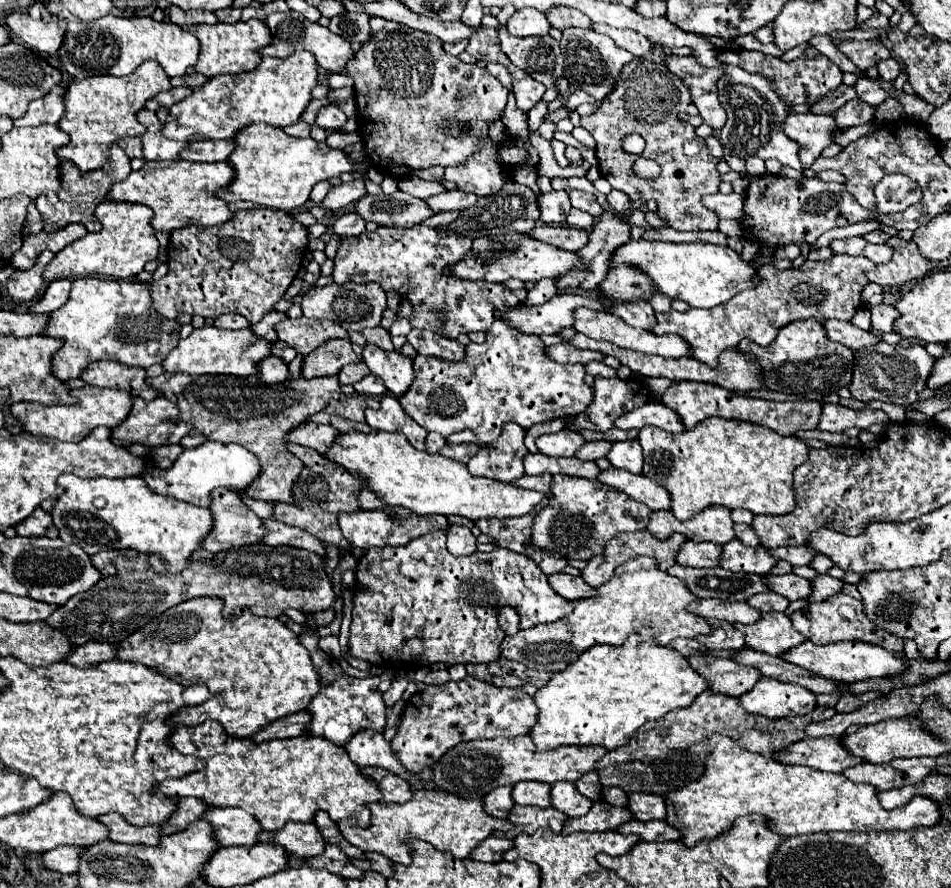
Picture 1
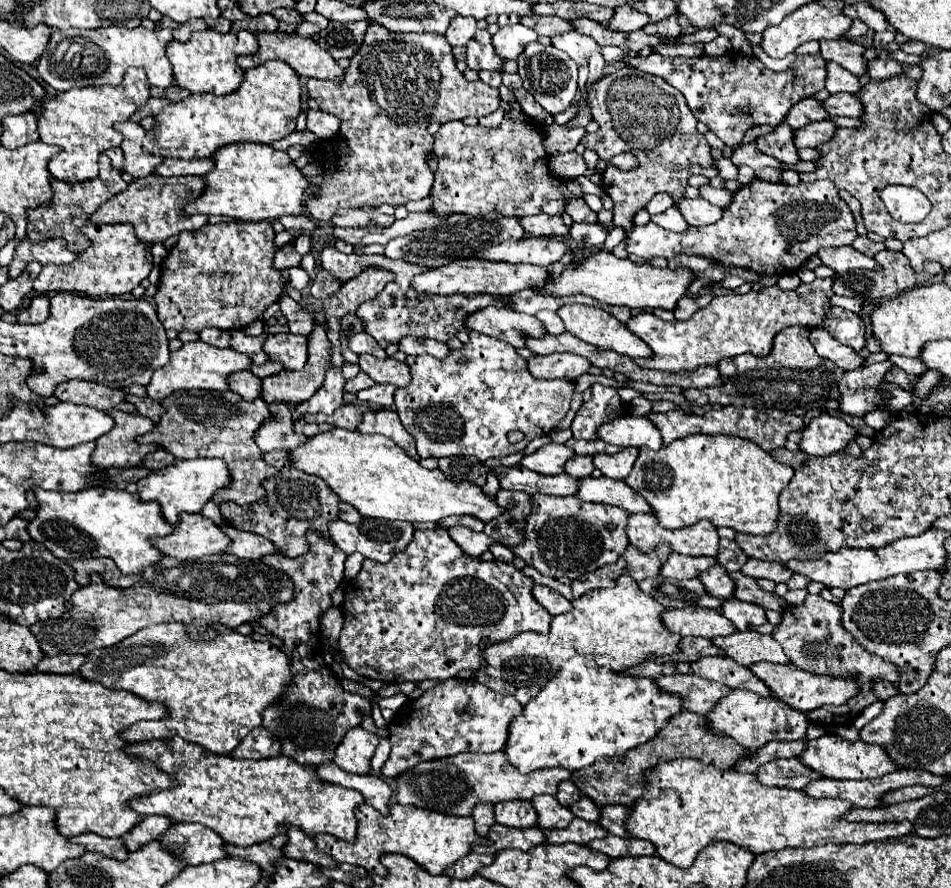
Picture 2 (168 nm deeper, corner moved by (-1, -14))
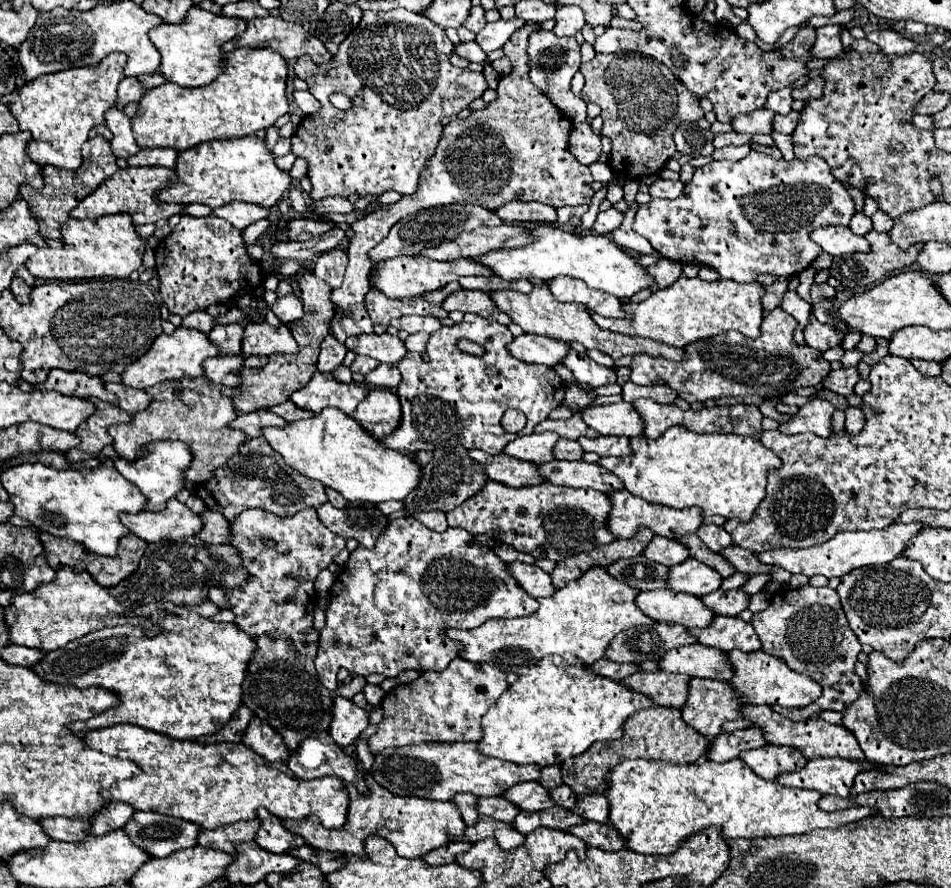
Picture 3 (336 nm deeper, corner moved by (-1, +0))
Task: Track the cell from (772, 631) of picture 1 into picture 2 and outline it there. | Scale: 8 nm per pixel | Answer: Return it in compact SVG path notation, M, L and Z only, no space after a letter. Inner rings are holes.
M736 631L736 635L716 637L712 643L724 651L726 657L738 661L740 665L752 665L758 661L768 663L788 663L780 643L772 635L760 635L752 631Z

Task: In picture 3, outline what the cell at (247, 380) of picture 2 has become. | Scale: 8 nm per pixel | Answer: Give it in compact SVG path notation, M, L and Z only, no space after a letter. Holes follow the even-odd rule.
M212 357L206 361L206 377L214 383L224 383L228 387L238 387L242 381L240 369L244 367L244 357Z

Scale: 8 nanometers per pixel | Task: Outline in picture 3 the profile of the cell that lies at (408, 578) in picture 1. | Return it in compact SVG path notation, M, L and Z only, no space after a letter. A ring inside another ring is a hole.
M412 517L394 519L394 521L390 521L390 529L386 529L386 533L382 533L382 541L378 541L378 545L374 549L366 549L366 547L358 545L358 549L354 553L350 553L350 559L344 565L342 573L336 575L336 581L334 581L332 591L330 591L330 607L326 609L326 627L320 631L316 671L318 671L318 677L324 683L324 687L330 691L336 689L336 675L338 675L340 667L344 667L352 673L358 673L362 677L368 677L370 673L382 673L386 677L398 677L402 671L418 669L418 667L424 671L442 671L464 649L462 643L450 641L450 637L446 635L448 629L474 629L474 627L480 627L482 623L486 623L488 619L494 619L494 617L524 617L524 615L532 615L536 609L538 609L538 601L534 597L530 597L518 585L518 581L510 575L506 563L488 545L474 541L474 535L470 535L466 529L448 527L446 531L436 533Z

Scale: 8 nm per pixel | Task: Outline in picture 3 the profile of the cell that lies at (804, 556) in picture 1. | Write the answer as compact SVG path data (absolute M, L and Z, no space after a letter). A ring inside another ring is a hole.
M738 545L726 547L724 551L720 551L720 555L724 555L724 557L726 557L738 571L742 571L742 573L758 575L758 573L768 573L768 571L772 569L770 565L762 563L756 553L752 553L752 551L748 551L748 549L742 549L742 547L738 547Z

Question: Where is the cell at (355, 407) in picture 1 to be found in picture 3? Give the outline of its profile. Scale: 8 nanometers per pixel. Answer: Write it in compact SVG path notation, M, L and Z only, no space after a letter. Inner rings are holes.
M314 373L310 383L304 389L292 393L290 401L294 401L300 409L320 413L325 407L338 407L346 415L350 415L356 405L368 395L366 385L342 385L334 381L332 373Z

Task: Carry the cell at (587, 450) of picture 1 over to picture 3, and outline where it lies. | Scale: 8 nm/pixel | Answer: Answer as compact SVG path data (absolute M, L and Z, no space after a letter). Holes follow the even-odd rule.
M560 439L558 445L554 447L554 457L556 459L566 459L566 461L578 461L578 459L584 457L584 449L580 447L578 441Z

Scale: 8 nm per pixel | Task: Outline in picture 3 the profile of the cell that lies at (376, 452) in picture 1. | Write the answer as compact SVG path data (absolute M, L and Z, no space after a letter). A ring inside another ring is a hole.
M326 407L312 419L294 421L282 429L266 427L262 435L266 435L268 443L284 457L288 465L298 469L302 475L336 489L348 501L404 501L410 491L420 487L424 477L416 455L386 447L358 421L336 407Z

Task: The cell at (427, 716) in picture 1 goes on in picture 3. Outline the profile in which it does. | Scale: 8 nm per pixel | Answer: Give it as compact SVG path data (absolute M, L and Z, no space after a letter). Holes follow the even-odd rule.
M462 657L436 673L424 671L416 681L398 685L382 699L384 719L378 731L368 739L372 753L388 747L404 747L424 741L480 741L484 735L482 717L508 689L506 673L488 663L470 663Z

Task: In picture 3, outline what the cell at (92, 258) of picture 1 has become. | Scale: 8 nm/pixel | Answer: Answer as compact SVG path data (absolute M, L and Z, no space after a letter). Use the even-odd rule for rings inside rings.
M106 215L98 219L70 219L62 225L62 249L42 247L26 261L28 271L36 279L60 279L60 281L82 281L94 277L118 277L124 279L142 265L146 245L136 233L134 223L128 215Z

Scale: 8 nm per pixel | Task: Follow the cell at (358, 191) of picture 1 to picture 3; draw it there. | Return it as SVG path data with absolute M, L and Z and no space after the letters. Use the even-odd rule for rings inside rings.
M394 9L390 13L364 13L358 29L340 43L330 63L316 65L310 57L300 57L296 61L296 75L308 83L308 91L322 103L318 113L302 119L292 137L292 153L308 161L312 201L332 195L350 197L352 193L380 195L384 191L398 191L410 195L418 191L420 173L434 157L438 141L442 139L442 119L458 115L488 89L482 71L456 69L450 63L452 51L454 43L446 37L442 27L434 25L424 15ZM334 93L348 95L352 107L348 111L332 107L330 95Z

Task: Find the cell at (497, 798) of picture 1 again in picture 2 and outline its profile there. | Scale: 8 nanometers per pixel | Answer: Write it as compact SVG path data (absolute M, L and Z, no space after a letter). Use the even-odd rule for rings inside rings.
M482 803L478 807L474 807L472 811L472 819L474 819L474 827L478 831L480 837L484 837L490 829L490 825L494 825L494 805L490 803Z

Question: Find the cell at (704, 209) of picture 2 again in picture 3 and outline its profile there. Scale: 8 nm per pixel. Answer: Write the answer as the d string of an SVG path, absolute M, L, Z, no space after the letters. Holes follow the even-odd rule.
M656 179L650 185L650 195L652 197L660 197L660 199L676 199L684 189L682 181L664 181L664 179Z

